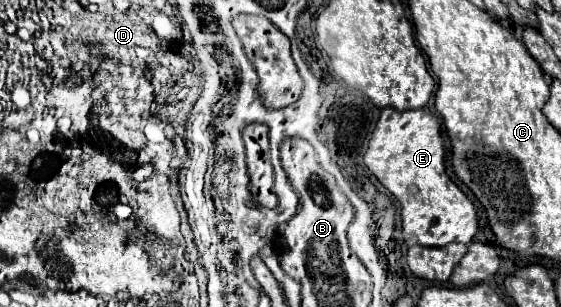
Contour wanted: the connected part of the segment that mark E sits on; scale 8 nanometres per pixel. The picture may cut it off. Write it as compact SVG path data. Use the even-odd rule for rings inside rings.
M391 107L381 111L377 127L369 139L369 147L365 153L367 169L379 179L379 183L399 201L401 205L401 221L403 221L403 239L411 245L421 247L445 247L453 241L471 243L477 231L477 213L467 195L457 187L445 173L445 146L439 133L439 119L427 109L411 109L411 111L395 111Z

